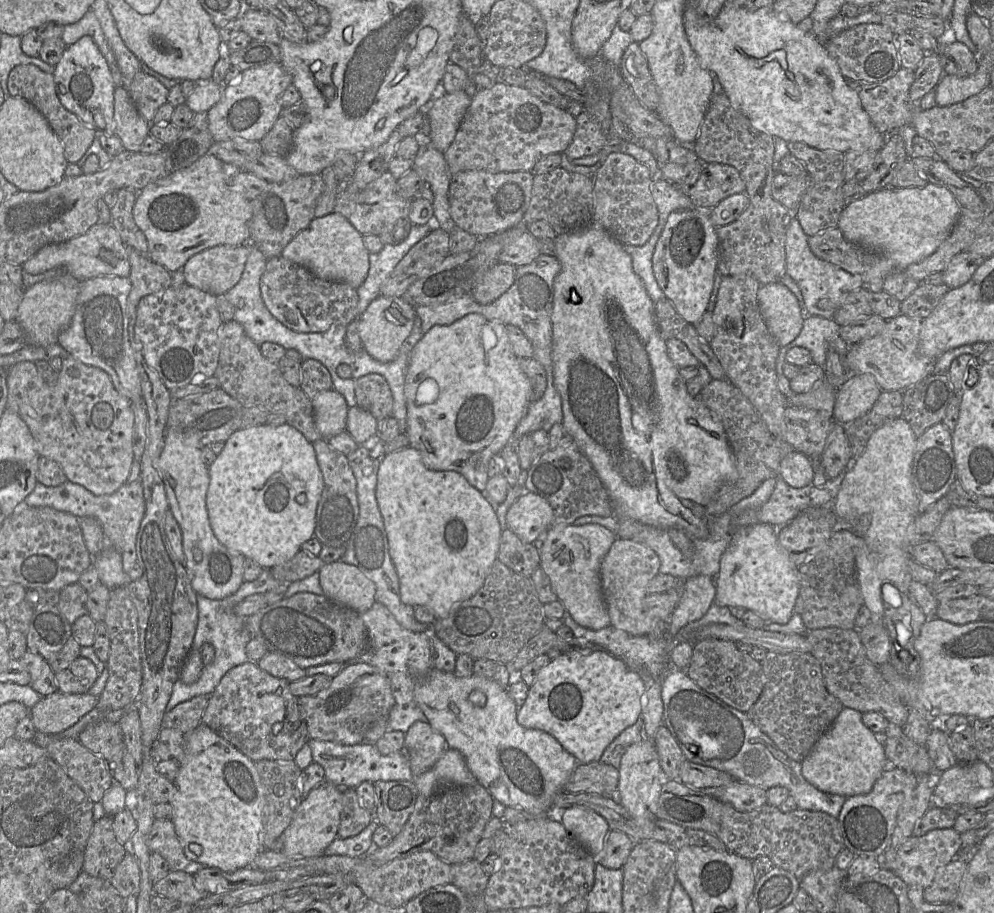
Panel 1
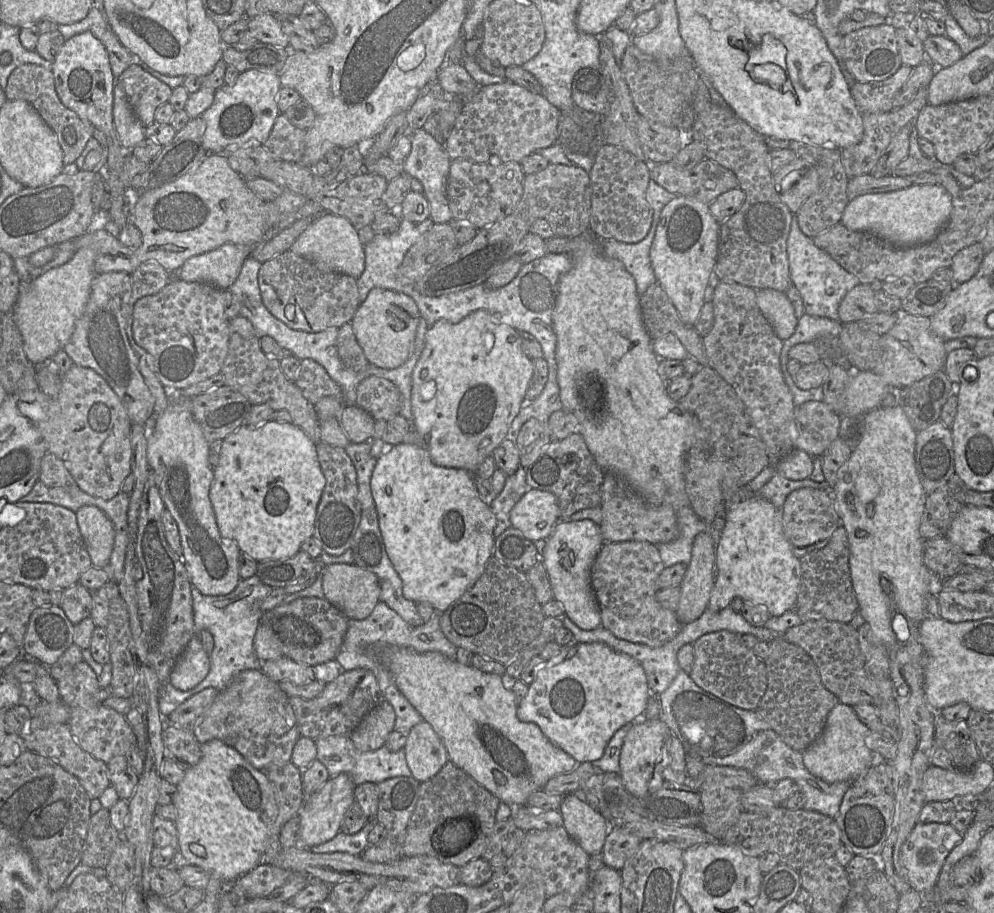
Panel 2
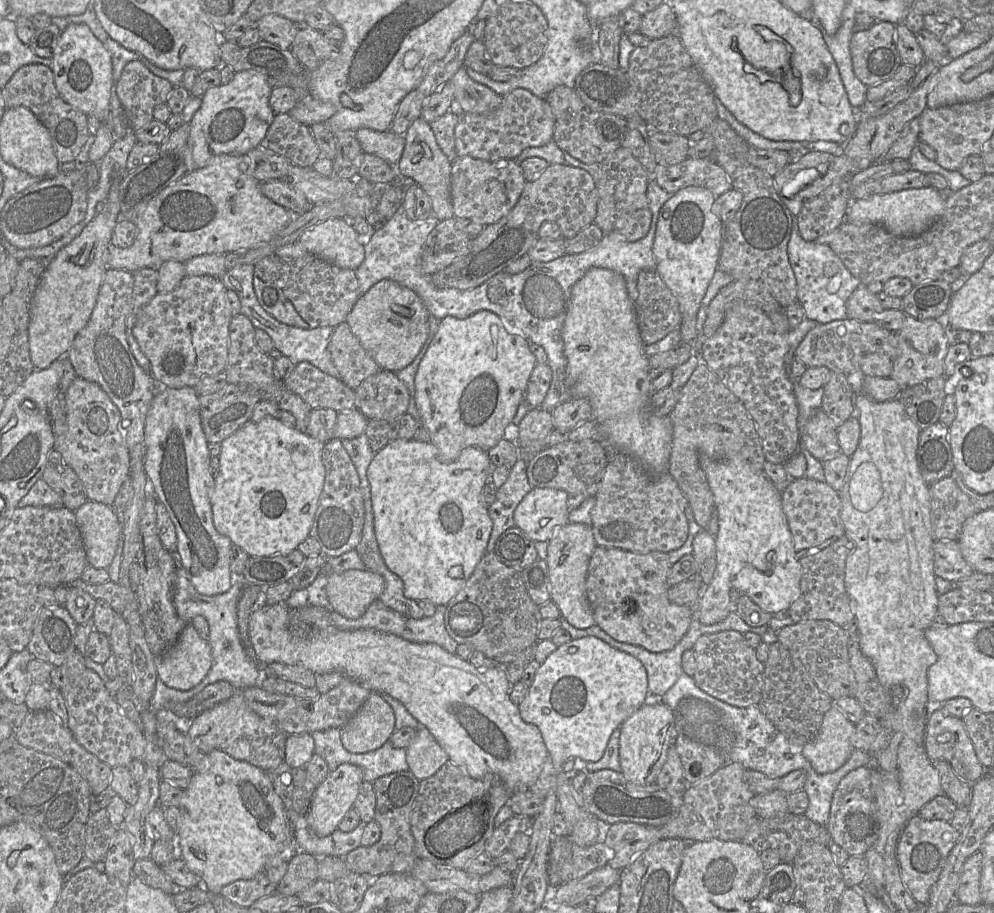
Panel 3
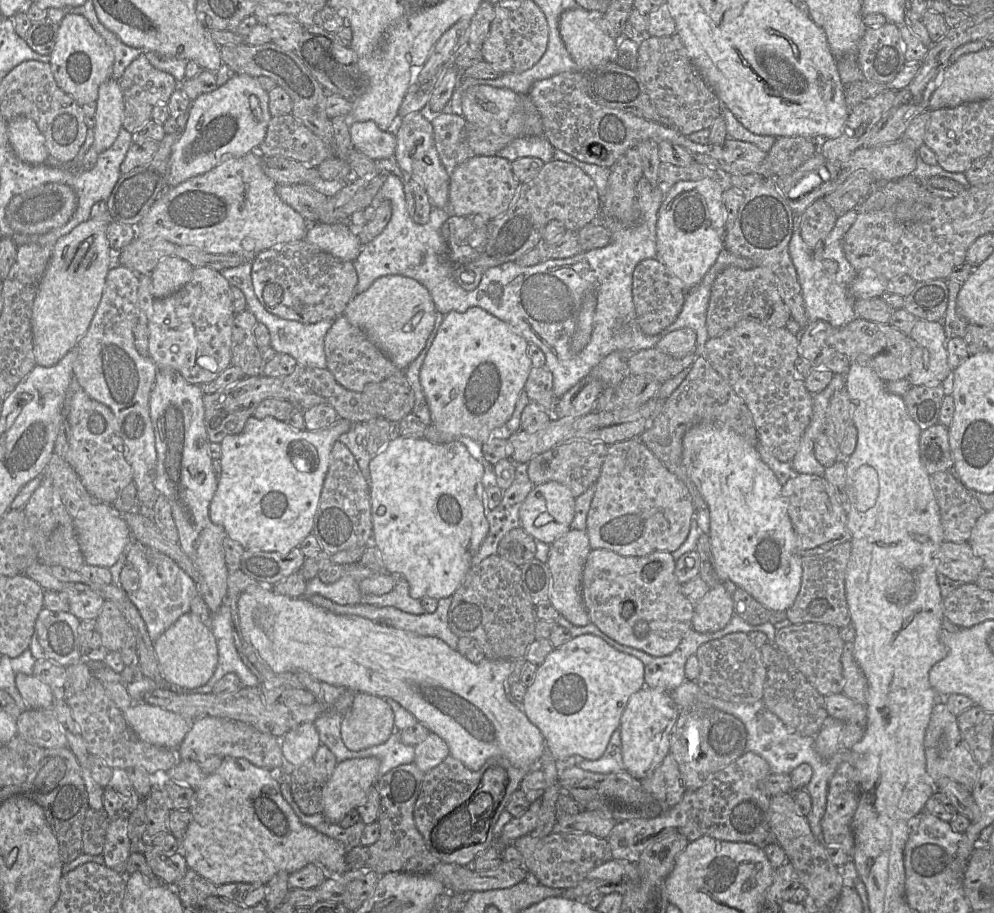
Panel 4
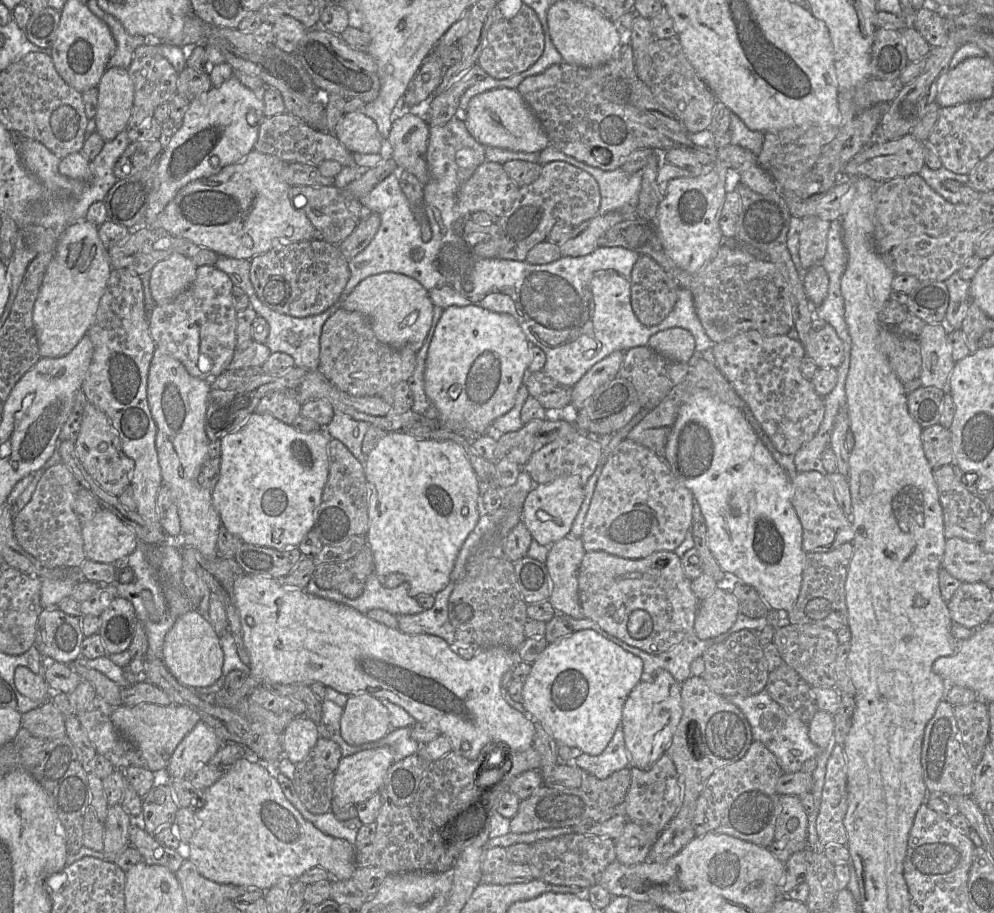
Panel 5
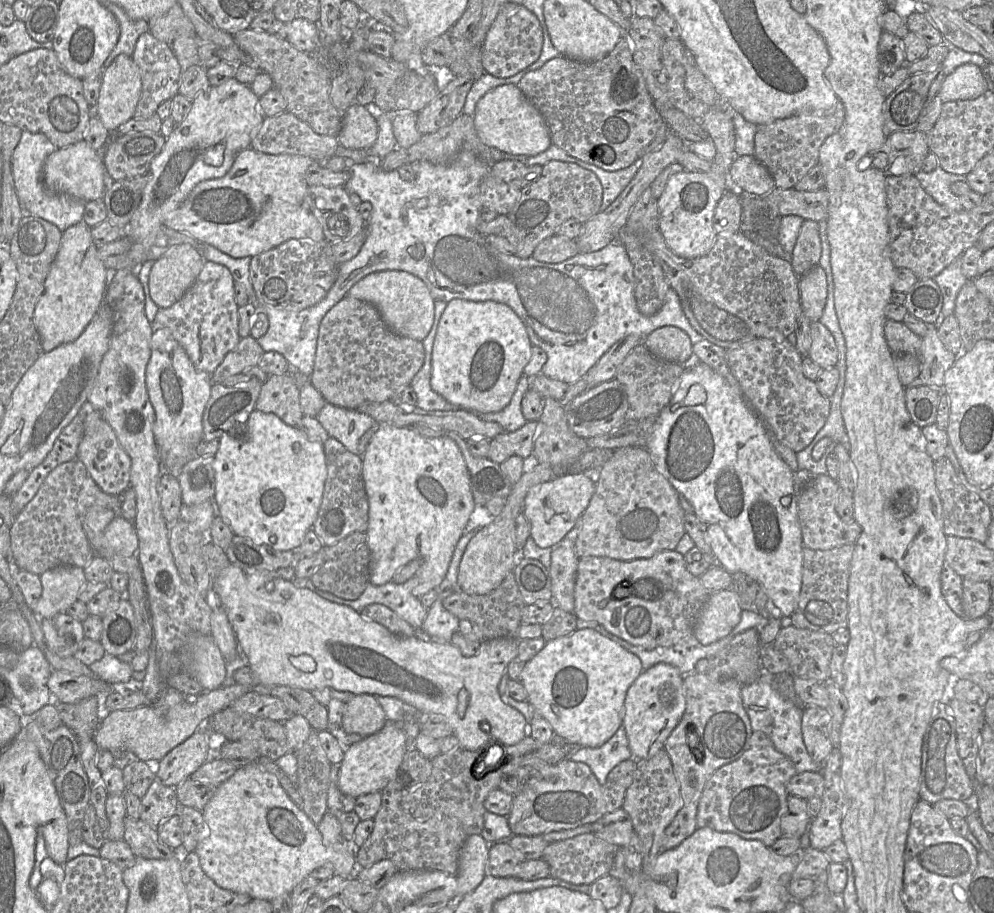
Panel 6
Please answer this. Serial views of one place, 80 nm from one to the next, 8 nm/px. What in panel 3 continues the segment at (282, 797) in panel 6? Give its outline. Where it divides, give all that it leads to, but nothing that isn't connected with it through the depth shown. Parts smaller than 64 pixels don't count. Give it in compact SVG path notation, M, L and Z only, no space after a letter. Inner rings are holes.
M212 750L209 752L207 754L207 765L205 766L205 769L197 773L193 773L187 788L183 790L183 795L178 809L181 818L180 827L175 839L177 838L177 842L180 845L181 859L185 862L189 870L201 878L204 888L212 894L219 894L220 890L224 886L234 881L252 879L263 871L268 858L282 852L284 848L291 845L294 840L294 835L287 819L287 811L285 810L281 799L274 792L273 785L270 780L270 774L245 761L235 760L220 750Z

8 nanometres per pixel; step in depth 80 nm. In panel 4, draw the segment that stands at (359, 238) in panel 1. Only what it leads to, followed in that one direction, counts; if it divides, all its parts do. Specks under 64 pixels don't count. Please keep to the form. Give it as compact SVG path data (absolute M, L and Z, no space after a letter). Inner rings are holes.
M346 222L311 223L304 240L336 258L350 262L359 256L363 248L357 230Z

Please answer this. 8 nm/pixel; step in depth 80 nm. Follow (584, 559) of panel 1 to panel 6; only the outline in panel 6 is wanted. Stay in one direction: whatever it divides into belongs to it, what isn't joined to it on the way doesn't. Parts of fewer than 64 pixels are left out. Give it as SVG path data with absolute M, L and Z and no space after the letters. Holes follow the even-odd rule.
M558 544L551 553L552 603L566 612L574 612L574 589L579 558L573 546Z

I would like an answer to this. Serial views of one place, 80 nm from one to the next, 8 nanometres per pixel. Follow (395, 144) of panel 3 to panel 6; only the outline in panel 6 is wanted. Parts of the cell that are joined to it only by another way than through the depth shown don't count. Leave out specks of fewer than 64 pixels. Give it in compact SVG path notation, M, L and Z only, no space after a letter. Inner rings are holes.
M352 103L343 115L337 135L339 144L349 149L367 150L375 143L377 136L376 113L370 107Z

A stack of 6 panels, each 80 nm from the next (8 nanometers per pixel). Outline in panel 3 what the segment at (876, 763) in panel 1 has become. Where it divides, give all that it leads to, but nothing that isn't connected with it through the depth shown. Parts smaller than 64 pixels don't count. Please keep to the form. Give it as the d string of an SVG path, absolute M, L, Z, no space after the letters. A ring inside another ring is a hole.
M832 707L817 735L804 745L803 756L817 773L832 773L845 764L853 751L850 738L854 731L855 724Z

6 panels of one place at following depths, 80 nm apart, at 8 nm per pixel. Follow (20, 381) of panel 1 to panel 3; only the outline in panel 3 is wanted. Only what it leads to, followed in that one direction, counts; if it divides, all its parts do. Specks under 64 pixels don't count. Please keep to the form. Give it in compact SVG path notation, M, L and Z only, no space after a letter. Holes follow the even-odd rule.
M76 377L65 395L67 430L55 436L54 450L58 451L64 461L74 470L83 484L89 501L113 506L122 483L130 478L130 456L121 427L121 414L104 390L95 382Z

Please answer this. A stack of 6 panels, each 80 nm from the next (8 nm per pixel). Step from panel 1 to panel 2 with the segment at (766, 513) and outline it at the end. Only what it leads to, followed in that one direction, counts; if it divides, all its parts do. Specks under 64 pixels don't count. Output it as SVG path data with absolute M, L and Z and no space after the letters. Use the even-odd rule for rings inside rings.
M776 473L756 494L769 500L782 512L783 504L789 493L803 487L829 489L826 485L826 481L824 481L824 483L818 483L808 478L803 480L790 480Z

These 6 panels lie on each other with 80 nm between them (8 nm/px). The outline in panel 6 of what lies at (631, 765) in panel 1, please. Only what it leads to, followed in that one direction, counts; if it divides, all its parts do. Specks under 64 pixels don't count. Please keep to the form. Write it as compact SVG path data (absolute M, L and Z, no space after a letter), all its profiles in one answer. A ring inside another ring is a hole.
M658 663L644 670L627 690L622 727L634 759L649 759L663 749L666 739L680 721L686 706L683 678L674 666Z

